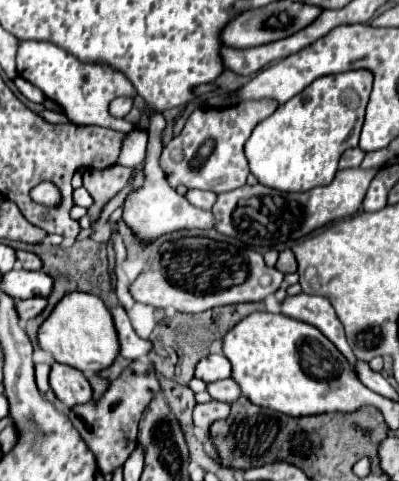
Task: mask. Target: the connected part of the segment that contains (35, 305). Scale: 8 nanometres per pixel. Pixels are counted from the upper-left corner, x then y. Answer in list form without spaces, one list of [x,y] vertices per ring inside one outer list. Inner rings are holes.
[[[32,298],[32,300],[18,300],[18,316],[22,318],[22,324],[30,318],[38,316],[46,308],[46,298]]]

